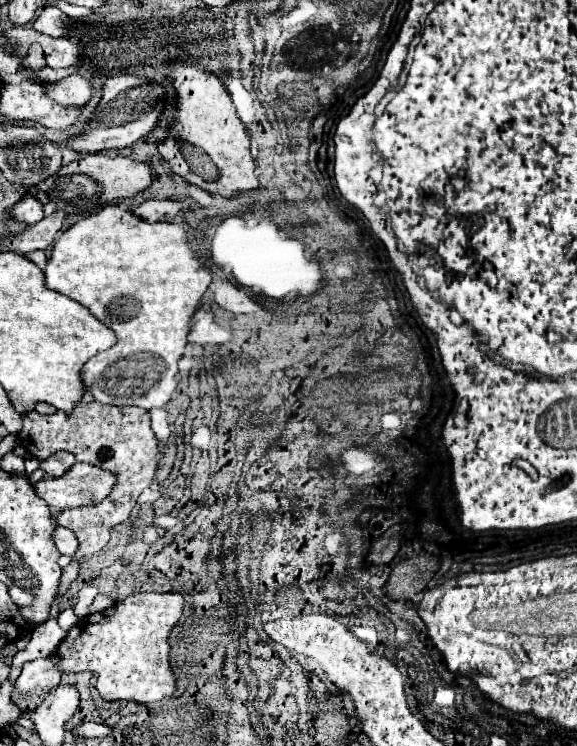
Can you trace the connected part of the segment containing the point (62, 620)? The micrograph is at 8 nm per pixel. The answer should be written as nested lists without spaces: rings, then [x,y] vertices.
[[[67,608],[60,612],[57,622],[63,630],[69,631],[80,619],[75,615],[73,608]]]

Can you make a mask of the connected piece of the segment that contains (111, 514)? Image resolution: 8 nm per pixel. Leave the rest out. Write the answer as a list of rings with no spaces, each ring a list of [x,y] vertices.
[[[81,403],[75,407],[75,411],[71,415],[67,415],[65,411],[55,411],[53,415],[39,415],[37,411],[29,411],[23,415],[23,431],[19,433],[19,441],[21,445],[27,449],[29,455],[37,457],[37,448],[43,449],[43,459],[57,453],[57,451],[69,451],[75,455],[77,462],[89,463],[89,465],[97,465],[101,469],[107,469],[111,473],[117,475],[117,483],[111,491],[111,495],[95,505],[95,507],[77,507],[77,509],[65,509],[61,515],[57,515],[57,523],[59,519],[65,519],[65,527],[71,529],[77,539],[79,539],[79,549],[77,553],[73,555],[73,563],[69,567],[63,569],[63,577],[61,577],[61,595],[69,589],[69,585],[75,581],[77,577],[77,571],[79,571],[79,559],[83,555],[91,555],[91,553],[97,553],[99,549],[103,549],[109,541],[109,531],[119,525],[119,523],[125,523],[129,519],[129,513],[131,509],[135,507],[139,495],[143,493],[145,487],[149,487],[155,479],[155,473],[157,473],[157,467],[159,467],[159,441],[155,437],[155,433],[151,431],[151,419],[149,419],[149,413],[145,409],[139,409],[139,407],[115,407],[115,405],[105,405],[105,403]]]

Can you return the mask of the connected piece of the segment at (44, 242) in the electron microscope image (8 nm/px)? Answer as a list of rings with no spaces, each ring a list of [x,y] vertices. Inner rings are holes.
[[[59,209],[53,215],[45,217],[43,221],[31,225],[25,233],[7,237],[5,239],[5,249],[13,247],[13,251],[23,253],[23,255],[27,255],[29,251],[35,251],[35,249],[47,249],[57,239],[67,215],[69,213],[65,209]]]

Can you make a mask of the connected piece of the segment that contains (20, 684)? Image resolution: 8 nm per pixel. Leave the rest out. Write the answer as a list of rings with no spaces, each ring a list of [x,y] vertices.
[[[53,657],[47,659],[35,659],[23,665],[23,671],[17,679],[17,689],[21,693],[43,693],[49,687],[55,687],[63,677],[63,671],[59,671],[57,661]]]

